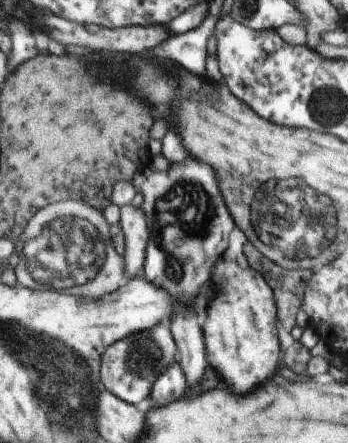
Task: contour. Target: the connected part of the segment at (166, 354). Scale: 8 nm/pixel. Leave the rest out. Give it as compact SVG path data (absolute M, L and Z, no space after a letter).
M156 323L152 329L140 331L127 338L117 340L101 354L99 381L105 390L125 403L137 405L151 396L153 382L171 366L177 363L175 338L167 323Z

